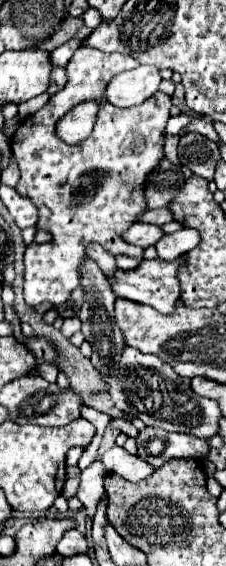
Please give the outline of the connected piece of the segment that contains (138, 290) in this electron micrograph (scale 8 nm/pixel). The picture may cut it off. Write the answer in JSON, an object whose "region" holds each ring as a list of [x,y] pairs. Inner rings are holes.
{"region":[[[154,258],[154,260],[142,260],[138,264],[138,268],[134,268],[134,270],[124,272],[124,270],[116,268],[112,292],[116,294],[116,298],[132,300],[132,302],[138,302],[138,304],[148,304],[162,314],[170,314],[170,312],[174,312],[174,304],[178,302],[178,296],[180,296],[180,286],[178,286],[178,280],[176,280],[176,272],[178,272],[180,264],[182,264],[182,258],[178,258],[174,262]]]}

